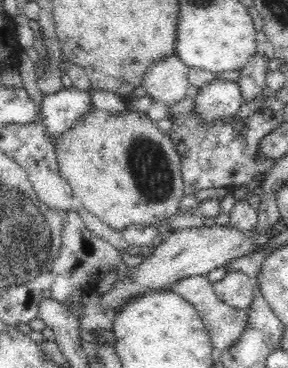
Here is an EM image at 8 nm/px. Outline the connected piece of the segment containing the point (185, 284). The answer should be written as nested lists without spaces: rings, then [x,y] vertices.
[[[192,276],[176,281],[167,289],[169,292],[174,292],[176,295],[184,298],[188,303],[196,308],[196,312],[204,321],[204,328],[210,334],[210,342],[214,348],[221,352],[228,351],[228,347],[232,347],[236,341],[239,341],[240,335],[246,329],[248,323],[248,312],[242,309],[235,309],[220,301],[216,296],[212,282],[206,276]]]

